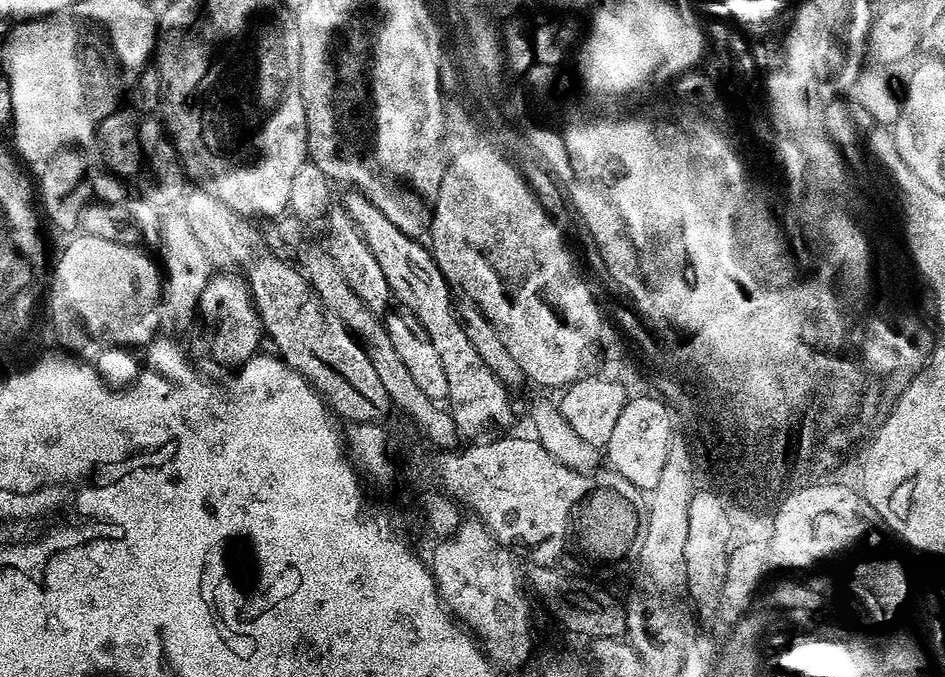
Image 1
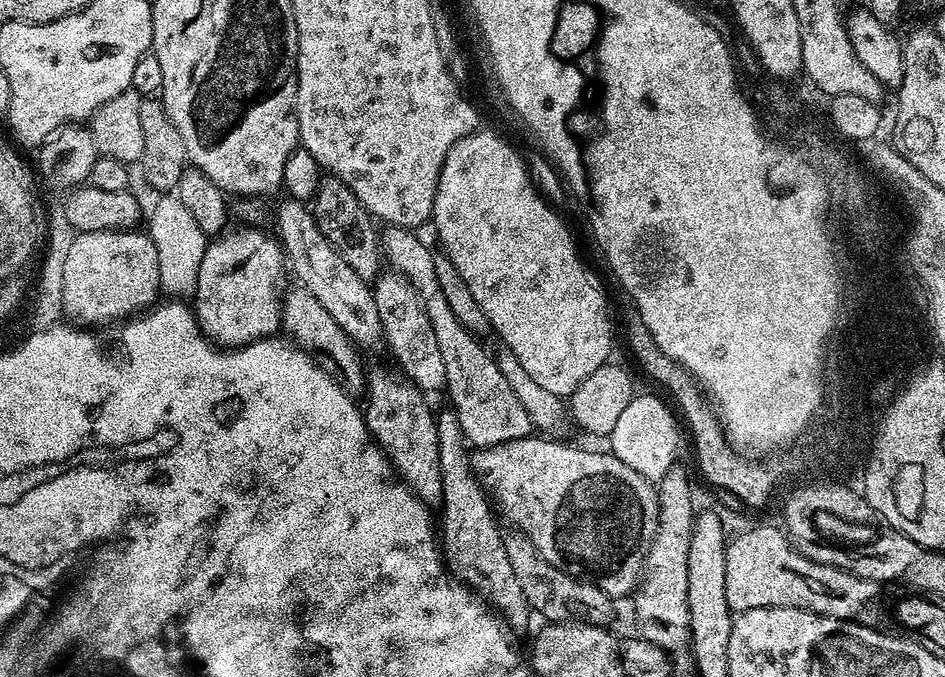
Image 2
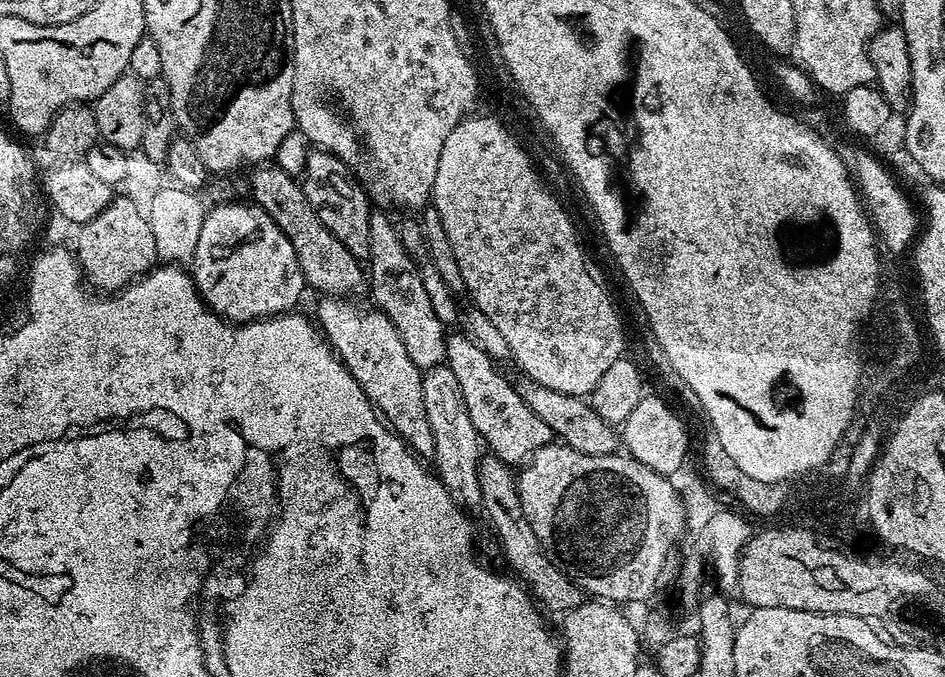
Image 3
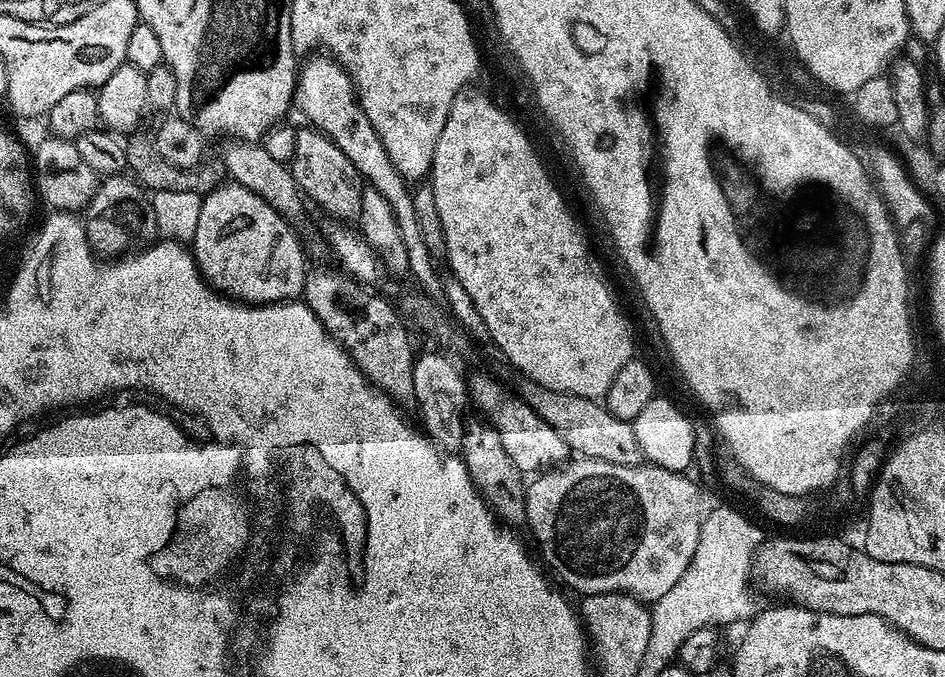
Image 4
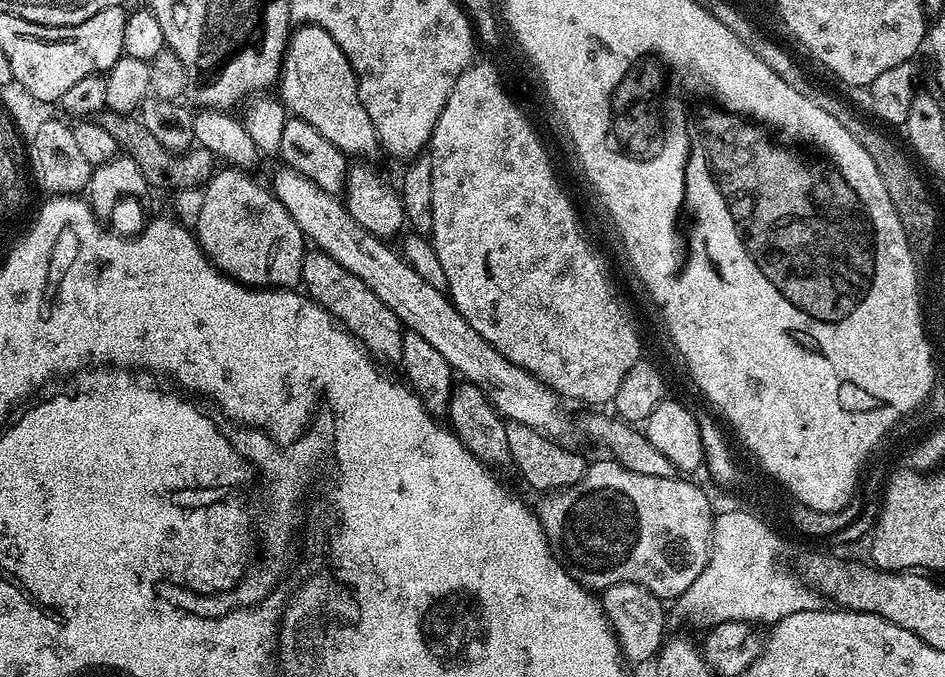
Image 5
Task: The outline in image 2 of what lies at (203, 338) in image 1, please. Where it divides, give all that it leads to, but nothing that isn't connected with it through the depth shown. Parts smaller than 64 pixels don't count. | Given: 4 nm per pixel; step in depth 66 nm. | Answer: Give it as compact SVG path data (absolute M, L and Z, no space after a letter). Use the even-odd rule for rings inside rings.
M236 226L233 232L232 230L233 228L209 239L208 248L202 254L202 262L198 266L194 293L194 323L200 327L204 339L217 348L243 348L245 344L253 344L256 340L279 333L282 328L280 310L282 289L285 287L283 276L284 272L286 276L286 257L277 237L263 228Z

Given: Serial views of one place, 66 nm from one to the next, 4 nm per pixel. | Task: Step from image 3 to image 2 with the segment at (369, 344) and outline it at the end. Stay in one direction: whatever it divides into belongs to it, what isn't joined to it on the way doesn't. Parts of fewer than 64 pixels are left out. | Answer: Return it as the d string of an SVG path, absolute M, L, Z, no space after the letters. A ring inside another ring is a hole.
M376 368L367 373L366 397L368 408L363 409L364 422L368 425L369 433L373 440L384 449L397 476L416 493L416 497L426 505L439 505L444 498L442 490L442 470L438 458L438 430L433 409L428 409L425 393L421 392L411 380L405 378L399 371L391 372L388 368Z

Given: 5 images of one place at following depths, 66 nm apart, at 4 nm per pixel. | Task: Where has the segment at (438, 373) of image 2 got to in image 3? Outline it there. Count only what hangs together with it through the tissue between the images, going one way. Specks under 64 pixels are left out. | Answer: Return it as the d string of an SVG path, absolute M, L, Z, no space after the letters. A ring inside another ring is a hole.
M373 211L370 218L370 242L366 257L370 288L372 284L371 303L394 324L394 330L402 338L402 346L406 346L406 354L414 366L421 370L439 368L446 360L446 327L434 314L417 266L402 246L397 225L391 224L380 212L383 211Z

